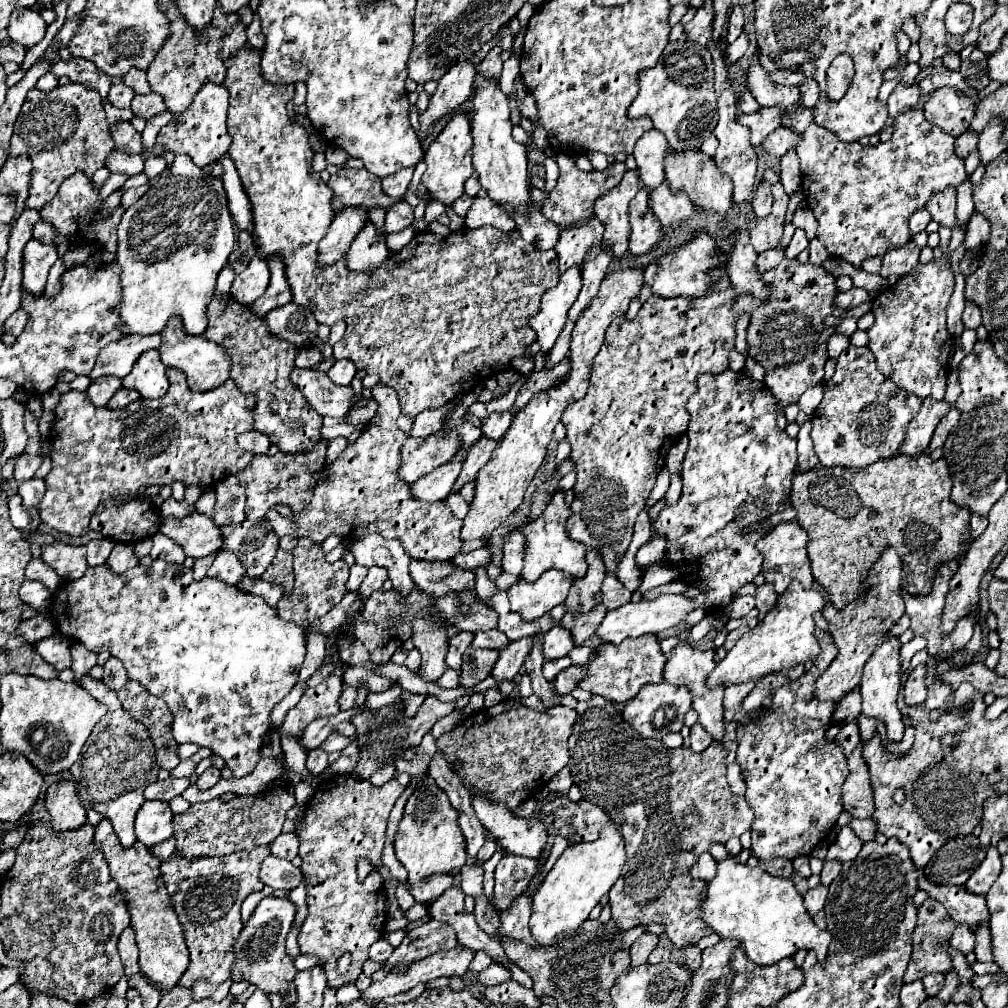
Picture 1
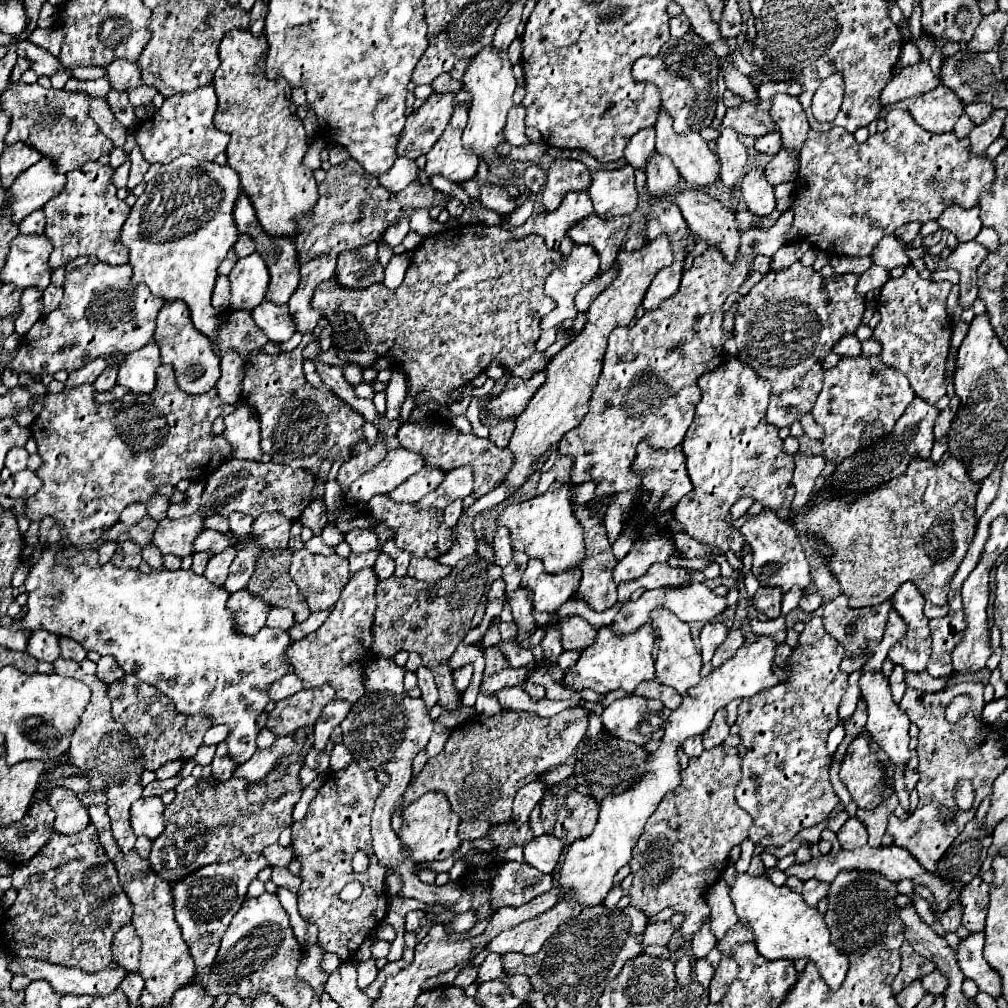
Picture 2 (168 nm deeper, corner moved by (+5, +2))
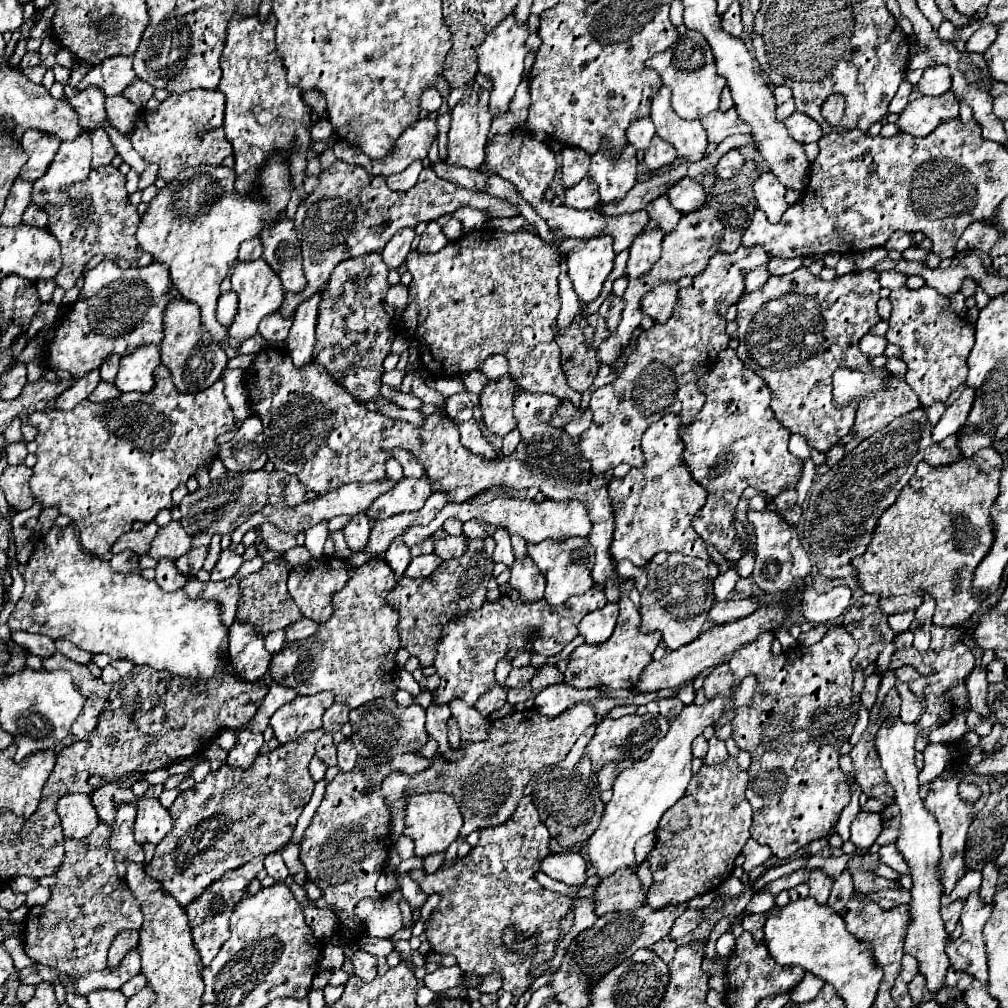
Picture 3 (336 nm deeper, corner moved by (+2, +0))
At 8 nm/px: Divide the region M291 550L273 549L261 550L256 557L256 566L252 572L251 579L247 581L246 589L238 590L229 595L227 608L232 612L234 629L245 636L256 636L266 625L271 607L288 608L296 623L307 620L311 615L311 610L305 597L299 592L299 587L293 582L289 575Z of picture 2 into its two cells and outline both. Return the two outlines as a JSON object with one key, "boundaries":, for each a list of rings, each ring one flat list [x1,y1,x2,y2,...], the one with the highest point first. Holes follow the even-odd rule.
{"boundaries":[[[288,549,261,550,259,556,256,557,256,566,251,579,247,581,246,590,250,595,263,599,268,607,288,608,294,615,296,623,301,623,309,618,311,610,305,597,299,592,299,587,289,575,291,558,292,553]],[[246,589,229,595,227,608,232,612,234,629,245,636,256,636,266,625,271,611,263,599,250,595]]]}

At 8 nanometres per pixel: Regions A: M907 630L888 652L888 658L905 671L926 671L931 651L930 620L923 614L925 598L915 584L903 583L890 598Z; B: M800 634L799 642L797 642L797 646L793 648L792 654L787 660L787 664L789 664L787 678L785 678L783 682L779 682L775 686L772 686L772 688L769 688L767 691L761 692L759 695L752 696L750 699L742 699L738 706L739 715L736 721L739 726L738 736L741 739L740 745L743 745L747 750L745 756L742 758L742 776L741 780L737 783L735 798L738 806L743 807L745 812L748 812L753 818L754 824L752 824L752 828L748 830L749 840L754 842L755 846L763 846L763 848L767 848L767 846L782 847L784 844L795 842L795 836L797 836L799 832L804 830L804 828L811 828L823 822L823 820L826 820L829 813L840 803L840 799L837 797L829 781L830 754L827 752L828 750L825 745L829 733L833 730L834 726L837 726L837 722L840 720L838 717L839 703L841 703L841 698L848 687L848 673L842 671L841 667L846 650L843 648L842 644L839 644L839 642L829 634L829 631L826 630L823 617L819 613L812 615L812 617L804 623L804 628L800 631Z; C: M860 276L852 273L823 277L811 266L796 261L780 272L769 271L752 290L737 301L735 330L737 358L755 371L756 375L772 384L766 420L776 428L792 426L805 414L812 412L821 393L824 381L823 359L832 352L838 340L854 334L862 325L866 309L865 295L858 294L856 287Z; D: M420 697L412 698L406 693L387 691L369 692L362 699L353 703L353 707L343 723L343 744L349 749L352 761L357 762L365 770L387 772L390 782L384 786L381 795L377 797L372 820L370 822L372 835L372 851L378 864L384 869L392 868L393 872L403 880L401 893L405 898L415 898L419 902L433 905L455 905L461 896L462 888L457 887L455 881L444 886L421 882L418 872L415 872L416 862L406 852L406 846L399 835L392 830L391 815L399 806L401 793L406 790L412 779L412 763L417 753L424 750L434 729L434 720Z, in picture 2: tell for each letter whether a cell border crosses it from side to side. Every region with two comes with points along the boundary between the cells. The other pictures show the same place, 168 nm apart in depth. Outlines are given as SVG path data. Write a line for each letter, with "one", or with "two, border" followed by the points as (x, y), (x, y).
A: one
B: one
C: one
D: one

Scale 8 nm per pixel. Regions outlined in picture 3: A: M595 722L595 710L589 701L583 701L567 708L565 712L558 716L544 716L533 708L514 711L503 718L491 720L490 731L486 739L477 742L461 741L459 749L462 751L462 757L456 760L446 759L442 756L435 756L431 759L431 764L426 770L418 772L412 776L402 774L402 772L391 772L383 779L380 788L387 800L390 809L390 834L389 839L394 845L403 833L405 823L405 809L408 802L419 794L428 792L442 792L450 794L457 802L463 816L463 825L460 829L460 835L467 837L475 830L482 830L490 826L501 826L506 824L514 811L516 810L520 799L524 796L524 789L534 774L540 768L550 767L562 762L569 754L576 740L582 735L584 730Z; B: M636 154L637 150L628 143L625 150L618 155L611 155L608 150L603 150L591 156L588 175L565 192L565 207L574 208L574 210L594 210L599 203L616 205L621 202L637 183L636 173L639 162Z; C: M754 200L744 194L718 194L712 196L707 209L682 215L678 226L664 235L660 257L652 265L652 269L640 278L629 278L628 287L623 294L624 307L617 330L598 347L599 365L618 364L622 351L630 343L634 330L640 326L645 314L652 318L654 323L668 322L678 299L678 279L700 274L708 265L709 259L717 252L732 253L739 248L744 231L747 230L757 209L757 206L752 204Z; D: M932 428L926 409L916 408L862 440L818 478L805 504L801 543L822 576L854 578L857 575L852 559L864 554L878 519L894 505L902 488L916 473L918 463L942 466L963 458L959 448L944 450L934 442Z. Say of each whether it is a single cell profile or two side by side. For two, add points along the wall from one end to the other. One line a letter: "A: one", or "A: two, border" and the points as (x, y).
A: one
B: two, border (588, 174), (588, 177), (596, 186), (599, 202)
C: two, border (676, 281), (662, 281), (641, 298), (641, 311), (644, 314)
D: one

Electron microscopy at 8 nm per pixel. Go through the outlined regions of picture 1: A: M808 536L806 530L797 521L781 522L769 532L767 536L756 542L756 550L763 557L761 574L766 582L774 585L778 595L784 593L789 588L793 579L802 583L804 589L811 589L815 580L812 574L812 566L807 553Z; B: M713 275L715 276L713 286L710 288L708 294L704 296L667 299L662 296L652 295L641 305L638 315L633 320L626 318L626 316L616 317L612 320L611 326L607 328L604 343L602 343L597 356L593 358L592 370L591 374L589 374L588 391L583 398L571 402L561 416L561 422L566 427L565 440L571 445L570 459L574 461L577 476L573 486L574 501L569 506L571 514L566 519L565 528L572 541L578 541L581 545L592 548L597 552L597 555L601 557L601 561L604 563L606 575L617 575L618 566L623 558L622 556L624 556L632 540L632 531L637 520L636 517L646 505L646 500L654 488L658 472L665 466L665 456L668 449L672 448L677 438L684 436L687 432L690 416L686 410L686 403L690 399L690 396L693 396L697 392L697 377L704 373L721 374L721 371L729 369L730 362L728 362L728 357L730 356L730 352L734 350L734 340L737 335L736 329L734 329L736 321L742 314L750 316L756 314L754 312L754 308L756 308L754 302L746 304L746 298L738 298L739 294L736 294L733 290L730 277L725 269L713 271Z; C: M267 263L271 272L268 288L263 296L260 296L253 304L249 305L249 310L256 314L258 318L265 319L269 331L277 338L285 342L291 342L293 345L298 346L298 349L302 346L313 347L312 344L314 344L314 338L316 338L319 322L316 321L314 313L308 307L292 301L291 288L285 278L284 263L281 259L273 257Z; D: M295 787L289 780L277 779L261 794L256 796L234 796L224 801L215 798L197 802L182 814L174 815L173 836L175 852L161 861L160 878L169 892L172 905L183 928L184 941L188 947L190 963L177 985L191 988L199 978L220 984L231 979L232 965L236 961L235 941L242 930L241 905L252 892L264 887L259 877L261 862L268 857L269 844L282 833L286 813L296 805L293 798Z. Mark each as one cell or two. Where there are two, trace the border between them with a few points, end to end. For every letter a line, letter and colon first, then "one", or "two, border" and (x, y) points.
A: one
B: one
C: two, border (291, 301), (272, 308), (265, 315), (265, 318)
D: two, border (268, 846), (216, 856), (189, 857), (175, 851)

